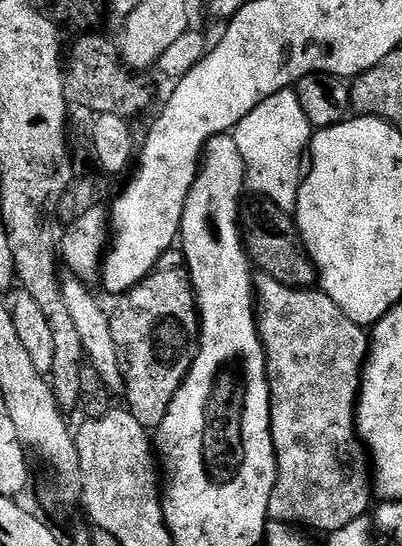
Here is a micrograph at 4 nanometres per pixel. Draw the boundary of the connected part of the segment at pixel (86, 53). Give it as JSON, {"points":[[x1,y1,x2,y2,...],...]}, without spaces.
{"points":[[92,31,78,38,75,50,71,53,71,61,66,62,63,82,68,106,88,109,92,115,102,113,122,114,127,119,134,119,138,113,143,113,151,105,155,93,146,81,146,76,136,75,129,71,121,56,118,44,98,37,98,32]]}

